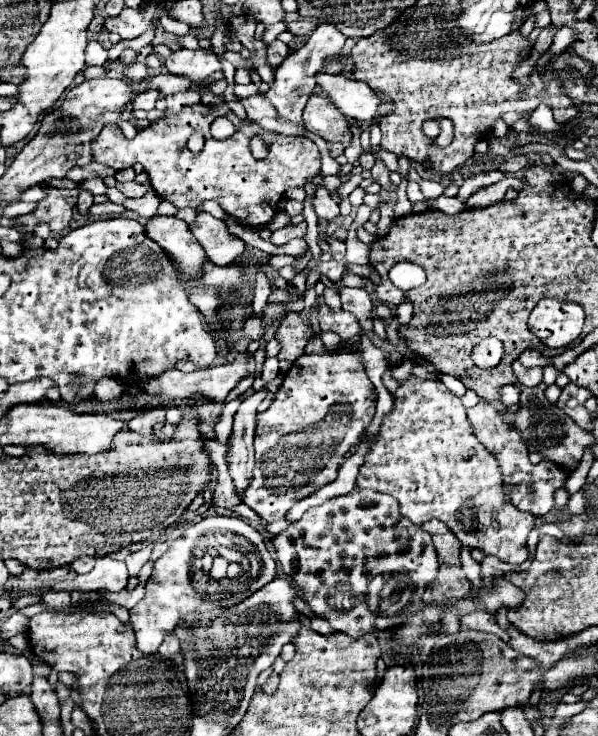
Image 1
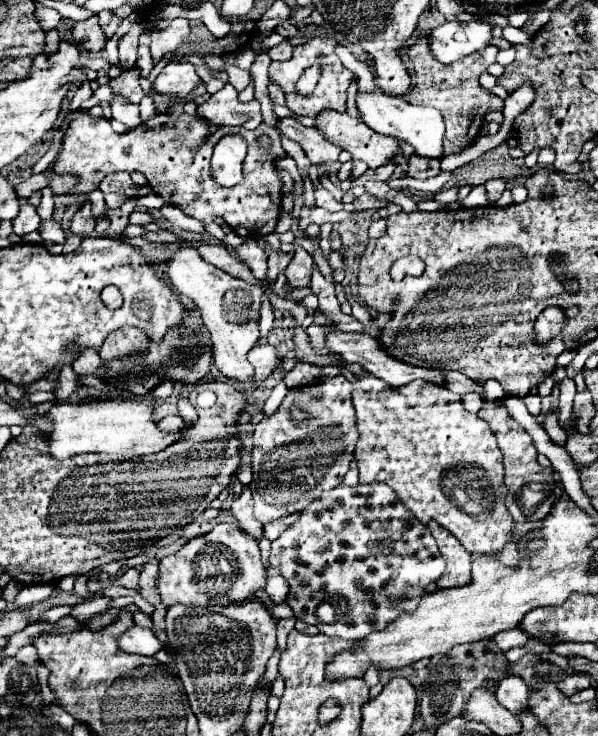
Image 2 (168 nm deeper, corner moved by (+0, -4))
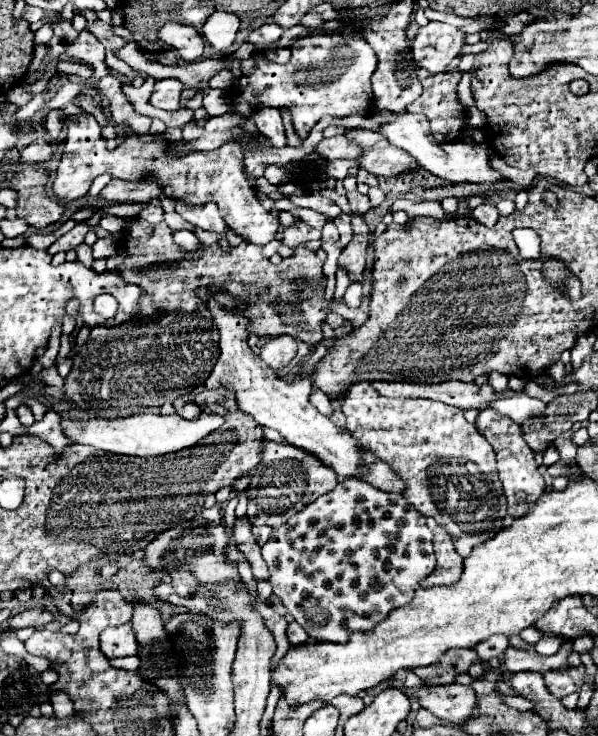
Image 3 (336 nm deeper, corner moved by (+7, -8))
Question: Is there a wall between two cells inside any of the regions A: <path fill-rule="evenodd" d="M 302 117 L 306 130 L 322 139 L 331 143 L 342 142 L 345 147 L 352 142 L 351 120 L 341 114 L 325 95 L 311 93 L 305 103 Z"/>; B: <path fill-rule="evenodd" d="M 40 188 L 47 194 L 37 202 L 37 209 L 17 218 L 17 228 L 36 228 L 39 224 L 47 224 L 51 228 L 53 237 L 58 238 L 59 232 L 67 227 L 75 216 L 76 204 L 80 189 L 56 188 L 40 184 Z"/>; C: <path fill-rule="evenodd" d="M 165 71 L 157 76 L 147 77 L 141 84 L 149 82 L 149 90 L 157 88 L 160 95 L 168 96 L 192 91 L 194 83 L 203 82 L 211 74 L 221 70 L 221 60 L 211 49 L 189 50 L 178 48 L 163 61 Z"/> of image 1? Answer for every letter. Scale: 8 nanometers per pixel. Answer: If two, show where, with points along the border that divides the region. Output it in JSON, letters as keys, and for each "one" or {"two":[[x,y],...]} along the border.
{"A":"one","B":"one","C":{"two":[[165,70],[175,74],[183,74],[193,83]]}}

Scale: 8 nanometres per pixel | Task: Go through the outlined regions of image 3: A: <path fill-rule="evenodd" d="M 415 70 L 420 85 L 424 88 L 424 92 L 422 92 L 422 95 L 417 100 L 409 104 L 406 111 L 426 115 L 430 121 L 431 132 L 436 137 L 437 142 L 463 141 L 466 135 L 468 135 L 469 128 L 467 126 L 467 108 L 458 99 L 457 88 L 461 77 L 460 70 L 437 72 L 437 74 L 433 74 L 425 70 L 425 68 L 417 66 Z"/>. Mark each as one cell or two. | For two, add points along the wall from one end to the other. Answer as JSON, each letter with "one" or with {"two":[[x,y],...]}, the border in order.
{"A":"one"}

